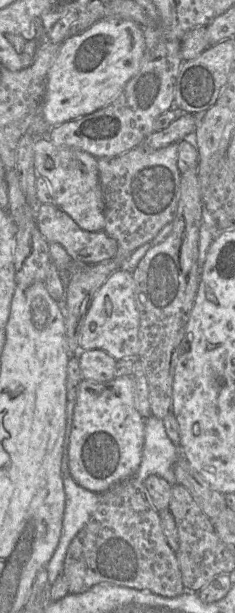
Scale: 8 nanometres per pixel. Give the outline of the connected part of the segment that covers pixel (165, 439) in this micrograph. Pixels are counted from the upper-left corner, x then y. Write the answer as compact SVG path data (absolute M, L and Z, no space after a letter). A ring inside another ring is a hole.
M151 415L145 419L142 459L134 477L144 481L150 475L158 475L170 485L176 485L174 463L179 454L179 446L167 436L163 420Z

